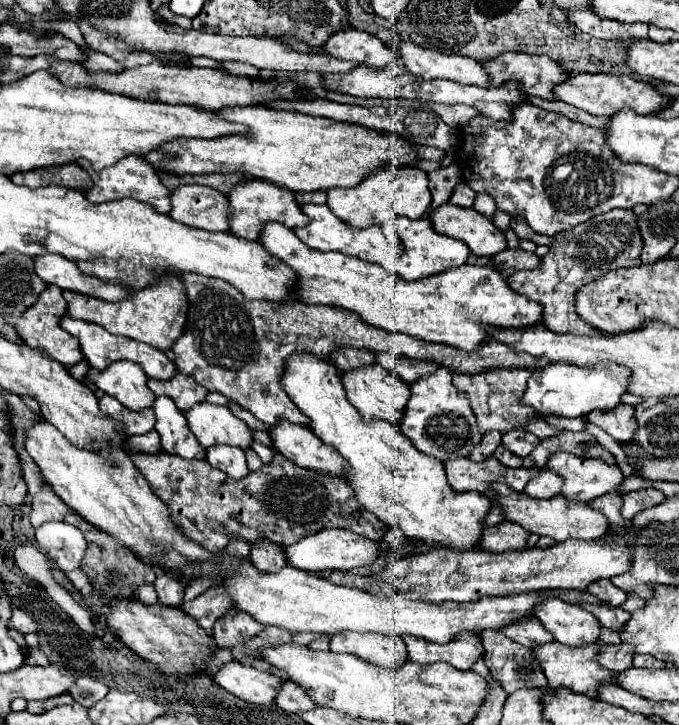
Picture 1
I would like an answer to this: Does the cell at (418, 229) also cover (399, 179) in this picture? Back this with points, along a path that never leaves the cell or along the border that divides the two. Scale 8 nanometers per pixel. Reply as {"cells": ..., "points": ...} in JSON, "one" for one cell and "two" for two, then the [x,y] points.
{"cells":"two","points":[[387,223],[390,219],[393,219],[395,216],[406,216],[410,219],[419,219],[424,216],[427,216]]}

